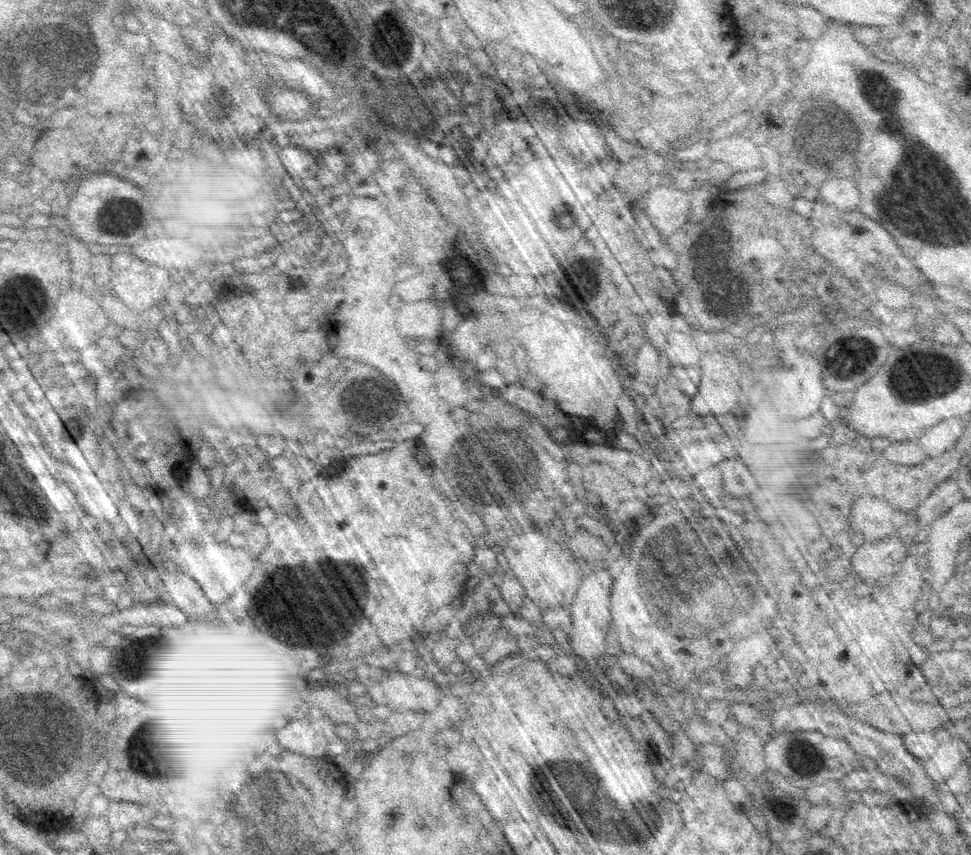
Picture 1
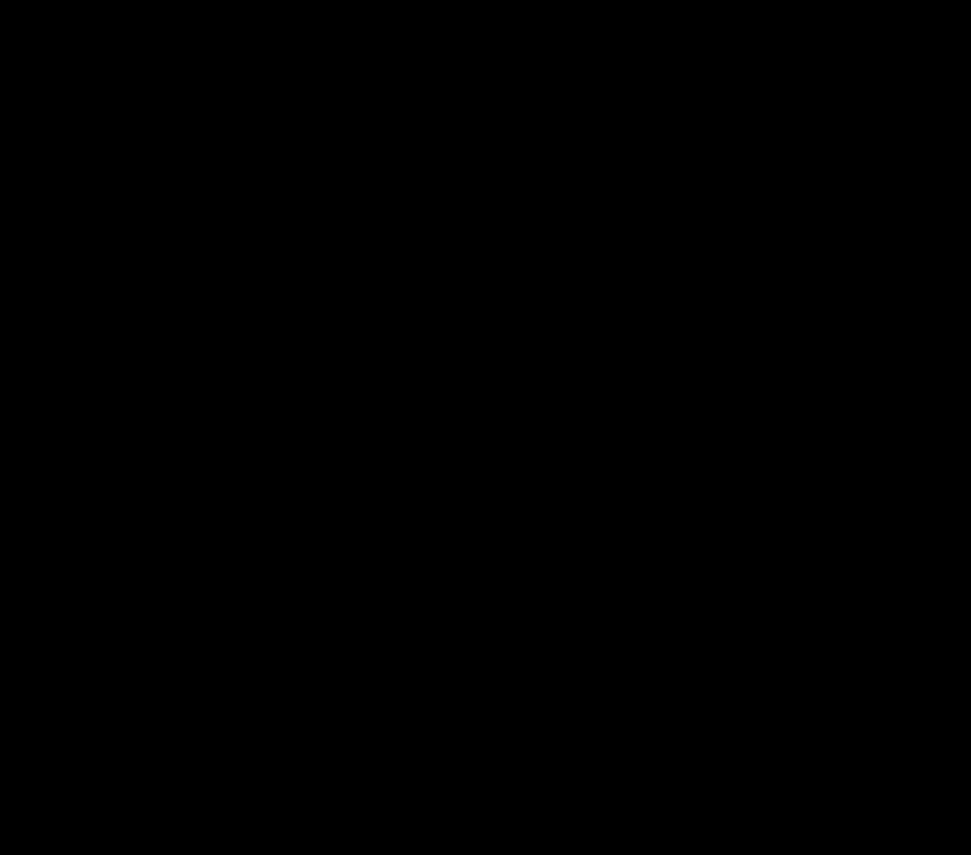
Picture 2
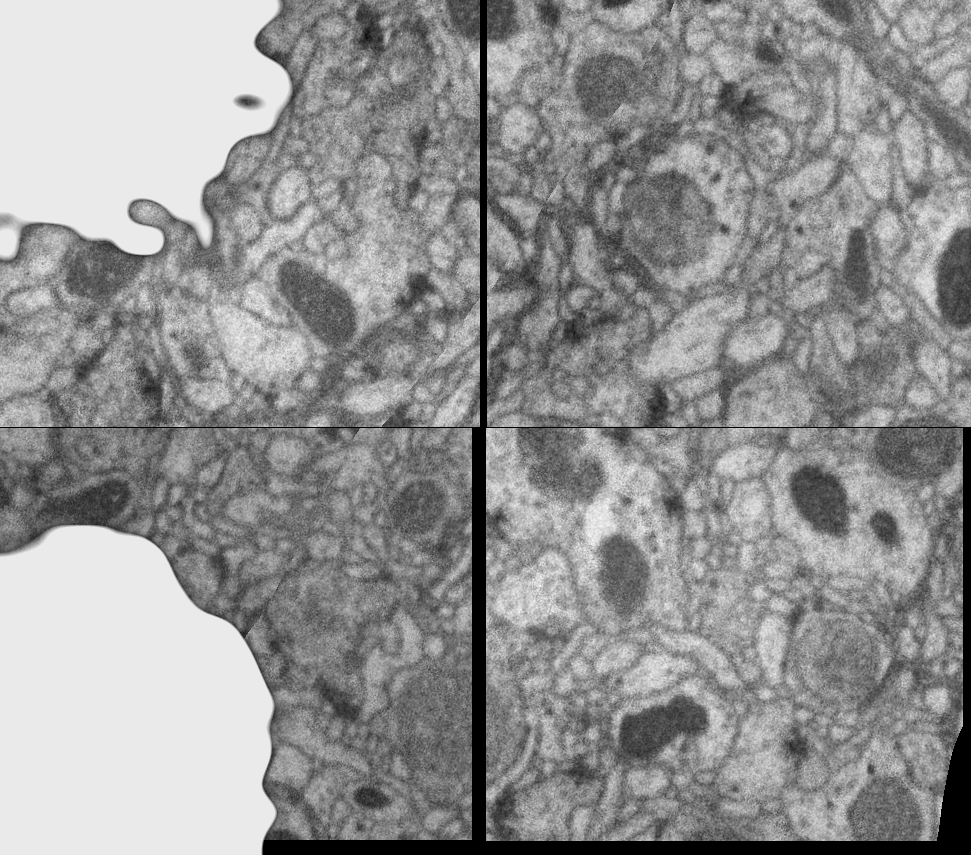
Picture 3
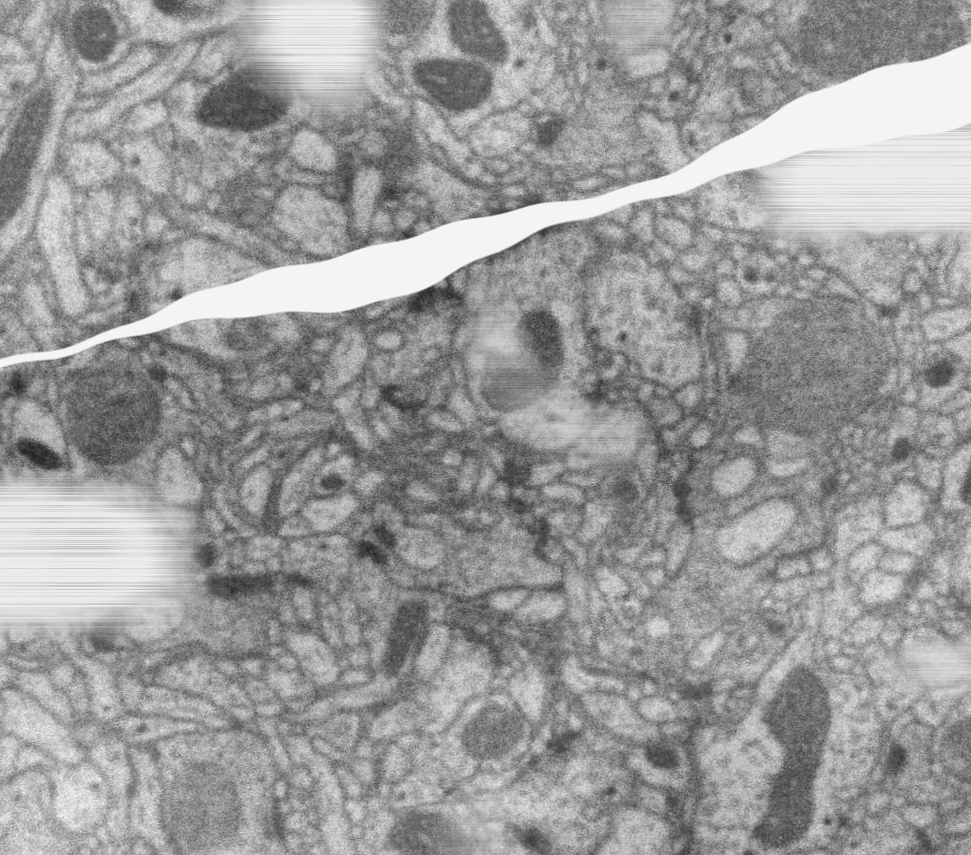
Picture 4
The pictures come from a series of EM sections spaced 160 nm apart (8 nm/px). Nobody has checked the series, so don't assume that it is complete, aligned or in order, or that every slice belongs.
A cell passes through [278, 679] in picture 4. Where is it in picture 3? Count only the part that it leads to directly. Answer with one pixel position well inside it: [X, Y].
[290, 189]

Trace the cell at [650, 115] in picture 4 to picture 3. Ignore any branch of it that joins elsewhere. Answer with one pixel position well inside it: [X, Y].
[655, 672]

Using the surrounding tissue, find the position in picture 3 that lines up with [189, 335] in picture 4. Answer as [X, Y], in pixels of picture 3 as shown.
[685, 159]

